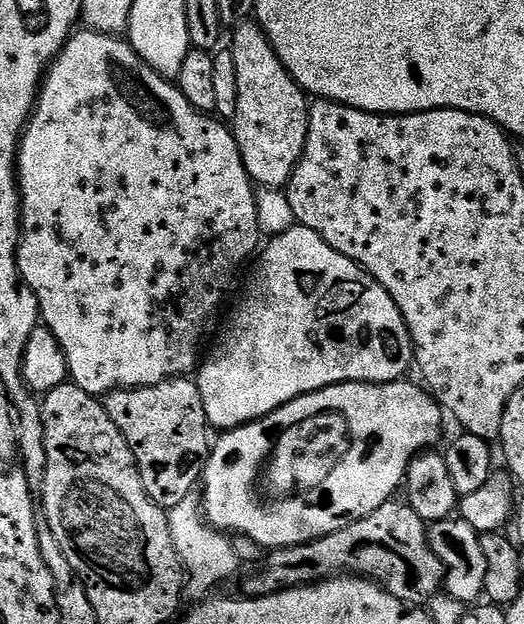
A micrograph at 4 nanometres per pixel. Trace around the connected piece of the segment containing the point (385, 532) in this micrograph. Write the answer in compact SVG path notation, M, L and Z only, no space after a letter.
M391 499L384 502L372 515L344 527L339 533L312 541L309 545L293 545L287 549L272 549L265 560L242 581L247 598L264 598L283 589L298 585L313 585L328 577L339 576L343 571L373 579L407 606L422 607L443 588L446 568L432 551L427 522L412 511L405 500Z

